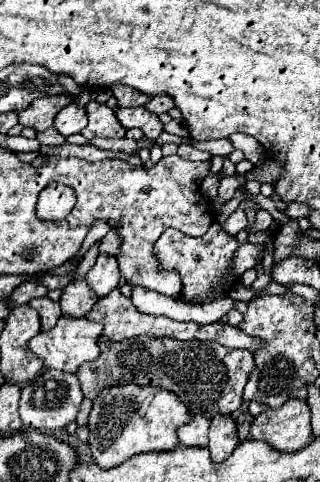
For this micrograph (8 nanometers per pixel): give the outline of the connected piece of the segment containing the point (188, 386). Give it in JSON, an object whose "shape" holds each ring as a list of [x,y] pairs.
{"shape":[[[100,338],[100,356],[94,362],[80,366],[78,380],[84,398],[94,400],[104,388],[134,382],[174,392],[190,410],[214,418],[216,414],[230,416],[242,406],[242,390],[250,372],[256,368],[254,354],[248,350],[232,350],[216,342],[180,342],[172,338],[128,338],[120,342]]]}

